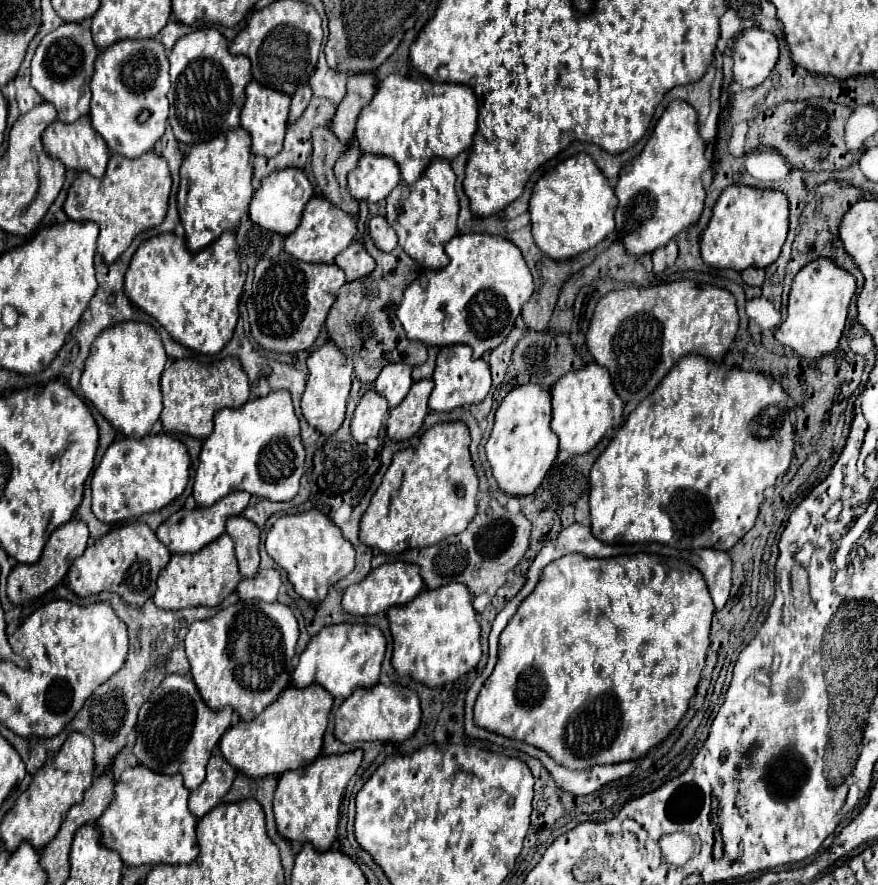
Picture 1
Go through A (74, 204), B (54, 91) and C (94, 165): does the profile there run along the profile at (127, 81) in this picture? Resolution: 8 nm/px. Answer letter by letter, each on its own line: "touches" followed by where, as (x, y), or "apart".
A: touches (130, 157)
B: touches (90, 82)
C: touches (99, 134)

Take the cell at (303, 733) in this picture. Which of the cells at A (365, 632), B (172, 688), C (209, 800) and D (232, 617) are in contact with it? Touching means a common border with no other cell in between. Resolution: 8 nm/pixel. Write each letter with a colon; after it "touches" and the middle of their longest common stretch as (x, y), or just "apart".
A: touches (313, 685)
B: touches (222, 736)
C: touches (227, 759)
D: touches (268, 706)

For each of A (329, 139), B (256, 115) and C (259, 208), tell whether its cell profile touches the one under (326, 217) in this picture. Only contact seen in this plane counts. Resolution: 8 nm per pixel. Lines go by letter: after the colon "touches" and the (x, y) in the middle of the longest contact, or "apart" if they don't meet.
A: touches (336, 206)
B: apart
C: touches (301, 217)

